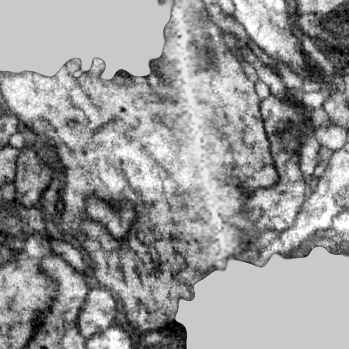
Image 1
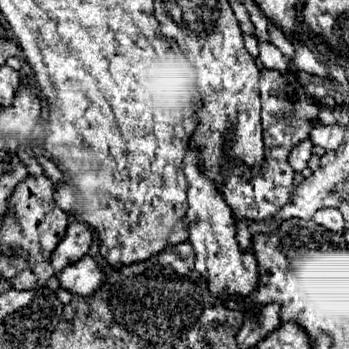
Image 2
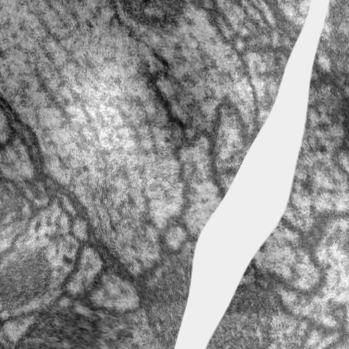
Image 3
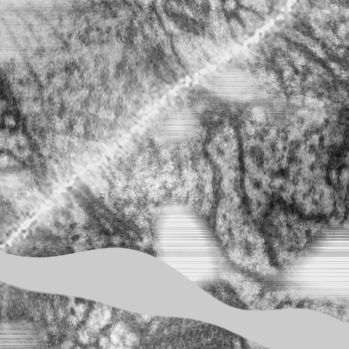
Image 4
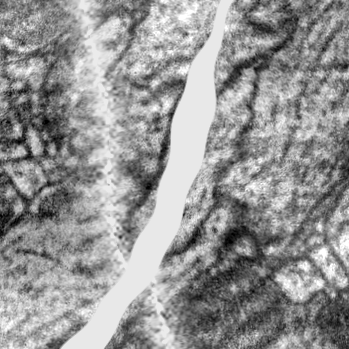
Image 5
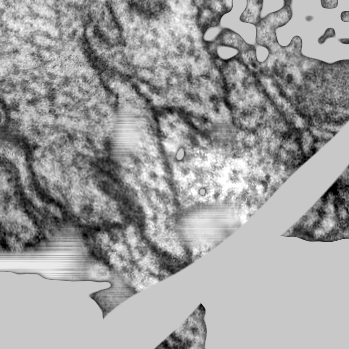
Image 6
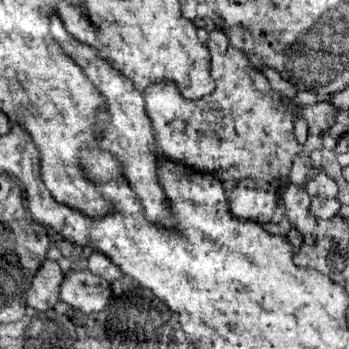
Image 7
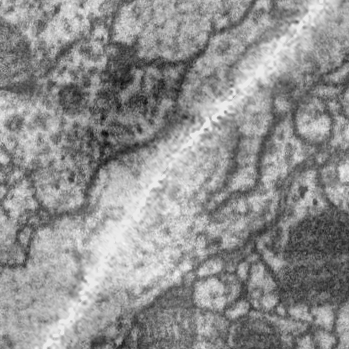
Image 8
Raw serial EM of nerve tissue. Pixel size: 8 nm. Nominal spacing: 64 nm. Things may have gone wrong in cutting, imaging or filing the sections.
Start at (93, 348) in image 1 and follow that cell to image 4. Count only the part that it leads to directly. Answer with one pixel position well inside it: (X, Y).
(120, 342)

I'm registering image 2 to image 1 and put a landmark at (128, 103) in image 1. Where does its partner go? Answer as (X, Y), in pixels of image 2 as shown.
(131, 43)

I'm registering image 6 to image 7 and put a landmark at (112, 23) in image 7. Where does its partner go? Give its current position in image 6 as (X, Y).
(133, 32)

